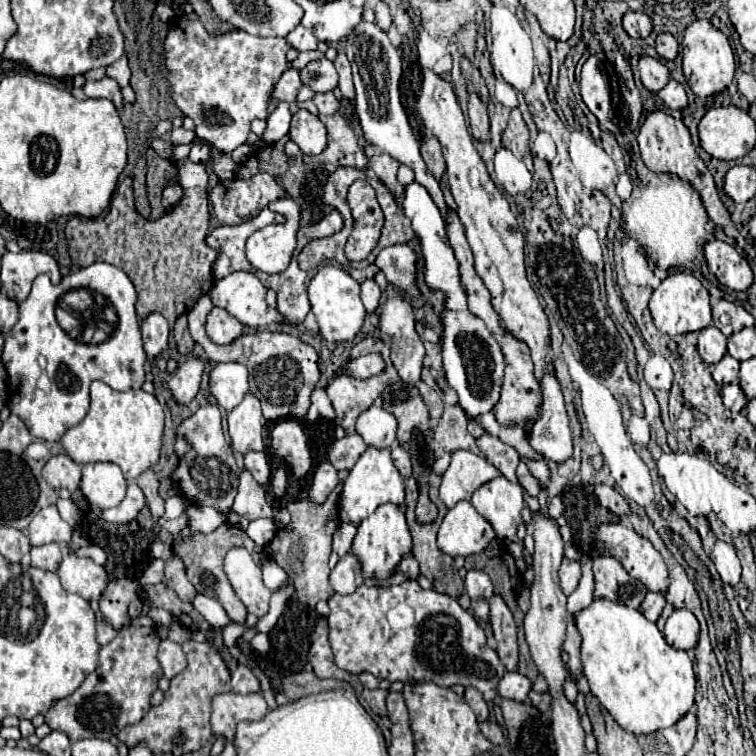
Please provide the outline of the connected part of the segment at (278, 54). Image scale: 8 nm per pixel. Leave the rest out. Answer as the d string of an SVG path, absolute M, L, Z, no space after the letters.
M185 13L181 19L171 23L171 29L163 41L165 47L165 65L167 65L167 81L171 85L169 93L175 105L195 121L195 135L201 139L211 141L211 145L221 151L229 153L239 145L247 143L251 133L253 119L267 119L269 117L269 95L279 81L279 77L287 69L287 51L291 45L285 37L255 37L241 29L227 31L225 35L211 35L201 25L197 13Z

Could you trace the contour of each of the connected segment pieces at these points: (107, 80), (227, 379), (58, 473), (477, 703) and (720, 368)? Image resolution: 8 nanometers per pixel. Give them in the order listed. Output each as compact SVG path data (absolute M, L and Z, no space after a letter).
M103 77L99 81L87 81L87 85L83 87L83 93L91 99L109 99L113 101L113 105L117 105L117 109L123 107L121 87L111 77Z
M217 363L209 377L211 395L225 411L233 411L249 391L247 369L241 363Z
M61 453L47 461L47 465L43 467L43 477L53 489L65 487L73 493L81 483L81 467L69 455Z
M467 687L467 689L465 689L465 701L467 701L469 707L475 711L477 723L487 721L487 717L489 717L489 707L487 707L487 703L483 701L483 695L481 695L477 689Z
M725 355L725 357L713 367L713 379L717 381L719 387L735 381L737 375L739 375L739 361L733 359L731 355Z

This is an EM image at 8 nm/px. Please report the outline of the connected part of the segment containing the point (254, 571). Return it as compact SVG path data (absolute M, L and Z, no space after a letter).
M231 547L225 555L223 569L249 613L263 617L269 611L271 591L261 581L261 569L245 547Z

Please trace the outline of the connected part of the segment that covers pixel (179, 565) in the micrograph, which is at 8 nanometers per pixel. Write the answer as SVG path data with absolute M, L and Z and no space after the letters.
M171 555L169 559L165 559L165 575L163 581L177 593L177 597L181 597L181 601L193 601L197 591L193 589L193 585L189 583L187 575L185 575L185 565L177 555Z

